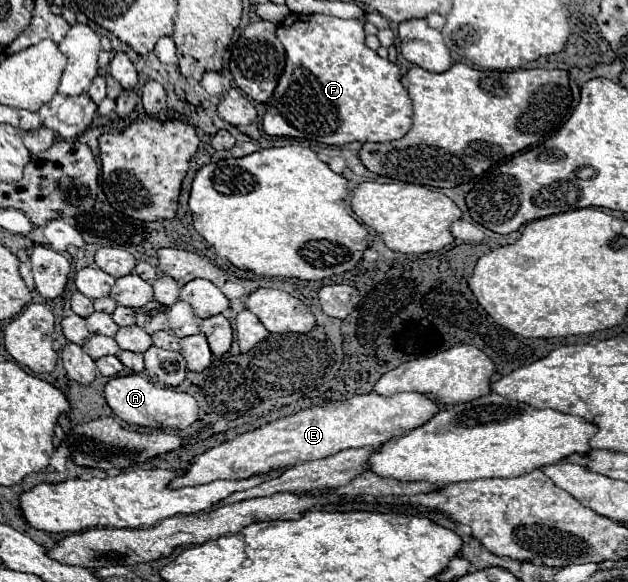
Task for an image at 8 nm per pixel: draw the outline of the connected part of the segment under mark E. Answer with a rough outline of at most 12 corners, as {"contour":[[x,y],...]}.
{"contour":[[365,393],[197,455],[169,487],[379,447],[443,405]]}

